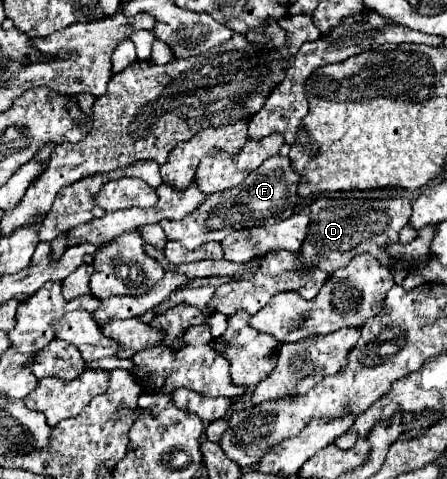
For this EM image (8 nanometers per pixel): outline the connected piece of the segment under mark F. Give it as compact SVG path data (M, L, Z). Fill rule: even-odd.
M271 157L257 171L249 173L249 177L235 189L211 193L199 209L189 213L189 217L183 217L181 221L161 221L159 225L171 241L179 241L187 249L197 249L207 241L223 241L229 233L251 229L253 225L269 227L295 211L299 179L301 177L293 169L289 157Z

